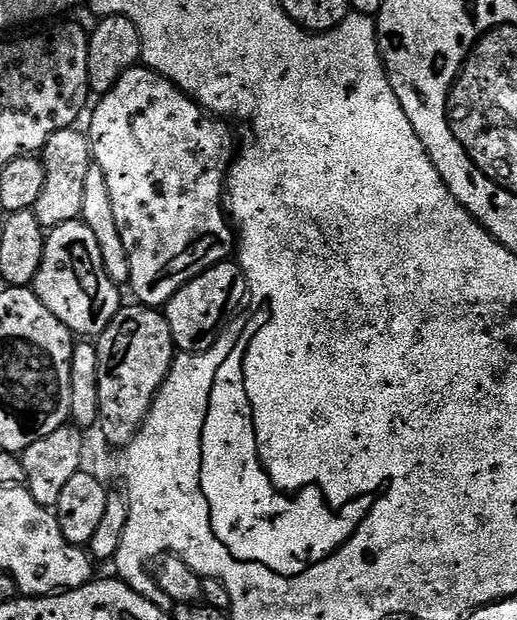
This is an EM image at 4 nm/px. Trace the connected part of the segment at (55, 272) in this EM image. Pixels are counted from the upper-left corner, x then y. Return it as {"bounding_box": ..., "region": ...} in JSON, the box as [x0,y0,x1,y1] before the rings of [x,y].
{"bounding_box":[33,220,124,339],"region":[[[81,220],[69,221],[60,227],[49,230],[46,233],[46,246],[40,263],[40,271],[34,280],[33,290],[39,299],[70,328],[71,333],[82,339],[94,339],[106,330],[108,323],[118,313],[124,304],[121,297],[120,287],[112,279],[108,279],[108,271],[104,271],[104,259],[100,259],[100,243],[96,243],[96,235]]]}

